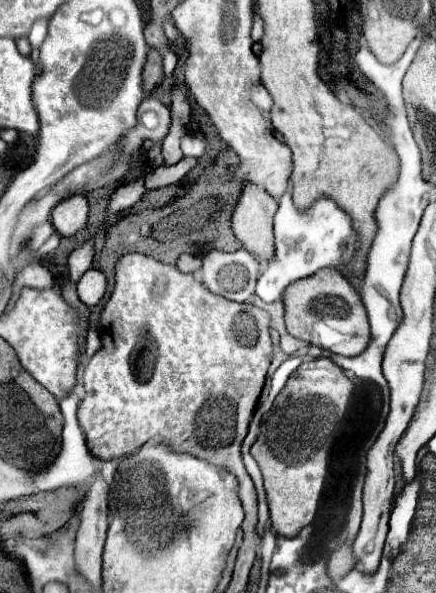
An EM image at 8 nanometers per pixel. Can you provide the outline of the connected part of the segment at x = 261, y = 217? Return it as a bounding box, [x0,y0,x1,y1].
[232,183,278,263]

